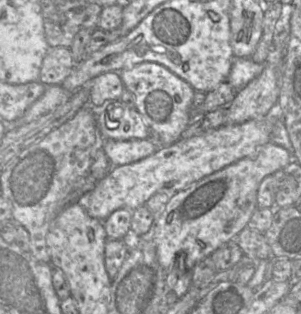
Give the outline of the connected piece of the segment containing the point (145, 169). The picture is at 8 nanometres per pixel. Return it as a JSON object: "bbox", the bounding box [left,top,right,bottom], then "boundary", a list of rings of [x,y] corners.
{"bbox":[83,104,282,221],"boundary":[[[278,104],[262,118],[253,119],[236,125],[222,125],[219,128],[206,131],[187,139],[179,139],[170,146],[157,150],[152,155],[137,162],[113,166],[108,174],[99,180],[94,188],[83,197],[83,206],[89,216],[104,221],[117,209],[134,210],[146,203],[155,193],[164,193],[173,196],[175,193],[188,188],[206,176],[209,176],[226,166],[246,157],[252,157],[257,151],[270,142],[272,126],[277,118],[282,119],[282,111]]]}

